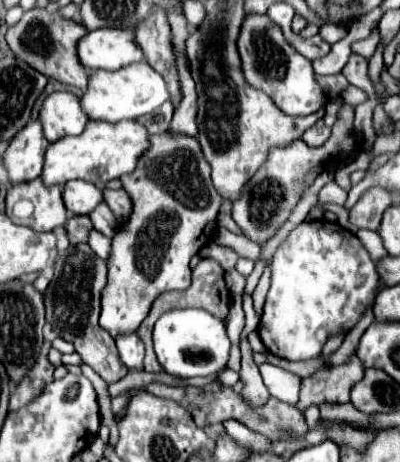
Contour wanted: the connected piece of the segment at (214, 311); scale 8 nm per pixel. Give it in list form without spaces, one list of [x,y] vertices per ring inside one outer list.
[[[210,257],[202,259],[194,271],[192,271],[192,285],[186,289],[186,291],[168,291],[168,293],[162,293],[156,297],[156,301],[152,303],[152,309],[148,313],[148,317],[142,321],[142,325],[138,327],[138,335],[142,337],[144,341],[144,347],[146,347],[146,359],[144,359],[144,369],[146,371],[152,371],[152,373],[160,373],[162,367],[158,367],[158,359],[156,359],[156,353],[154,353],[154,347],[152,347],[152,327],[156,323],[156,319],[164,313],[164,311],[170,311],[170,309],[184,309],[184,307],[198,307],[198,305],[208,305],[208,313],[218,317],[218,319],[226,319],[228,315],[228,307],[230,307],[230,293],[226,289],[226,283],[224,283],[224,269]]]

